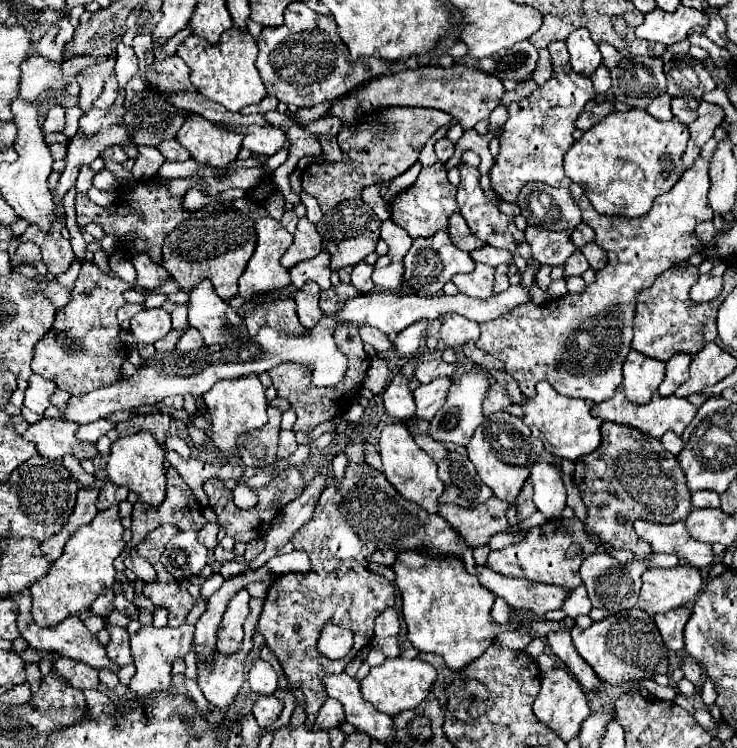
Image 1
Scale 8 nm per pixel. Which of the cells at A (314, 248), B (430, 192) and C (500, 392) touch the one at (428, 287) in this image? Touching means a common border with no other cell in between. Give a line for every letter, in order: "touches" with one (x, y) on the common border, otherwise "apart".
A: apart
B: touches (431, 235)
C: apart

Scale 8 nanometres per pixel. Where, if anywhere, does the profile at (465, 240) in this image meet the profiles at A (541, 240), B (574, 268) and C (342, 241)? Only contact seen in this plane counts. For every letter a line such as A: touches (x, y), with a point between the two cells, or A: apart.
A: apart
B: apart
C: apart

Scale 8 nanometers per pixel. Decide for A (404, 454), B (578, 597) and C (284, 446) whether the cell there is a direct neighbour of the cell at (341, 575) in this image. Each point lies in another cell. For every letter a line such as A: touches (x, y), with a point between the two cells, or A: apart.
A: touches (404, 496)
B: touches (564, 599)
C: apart

